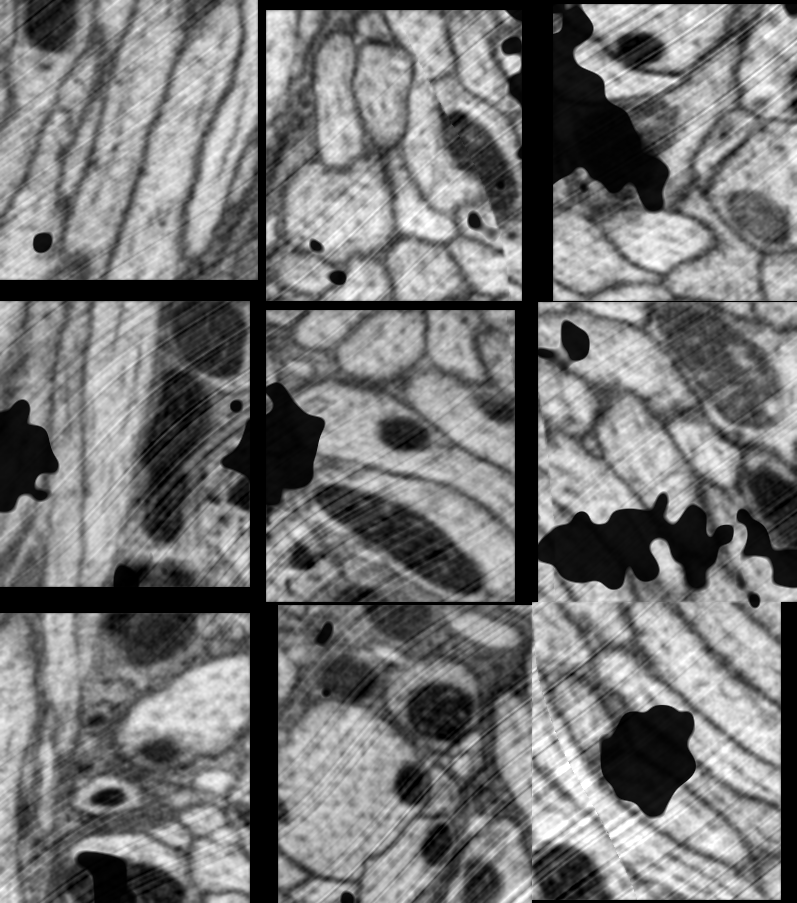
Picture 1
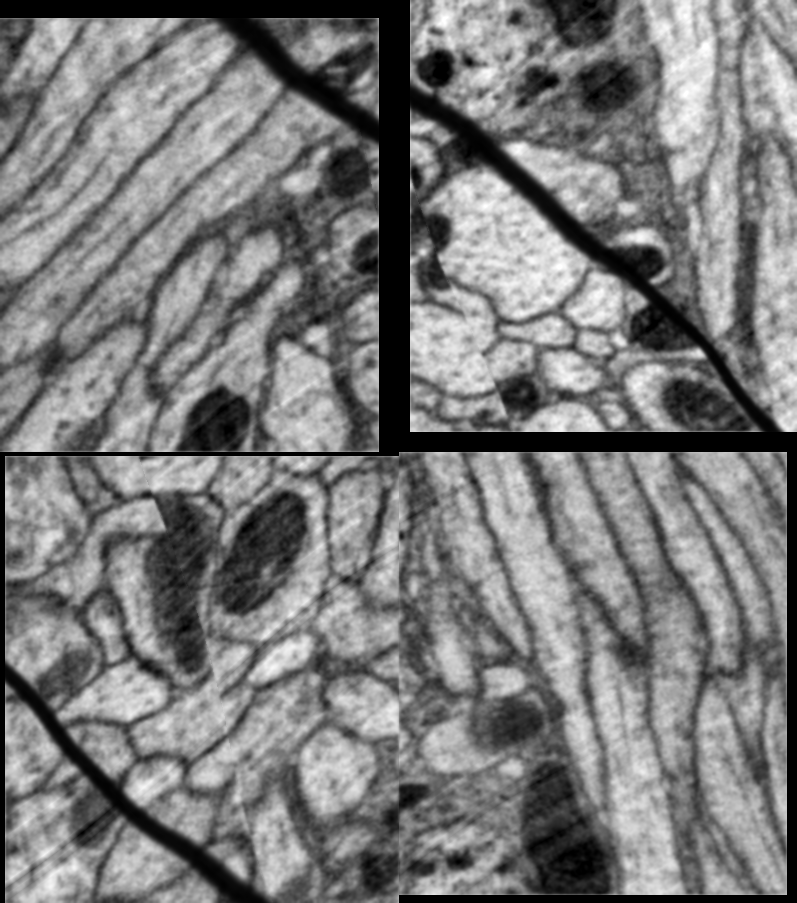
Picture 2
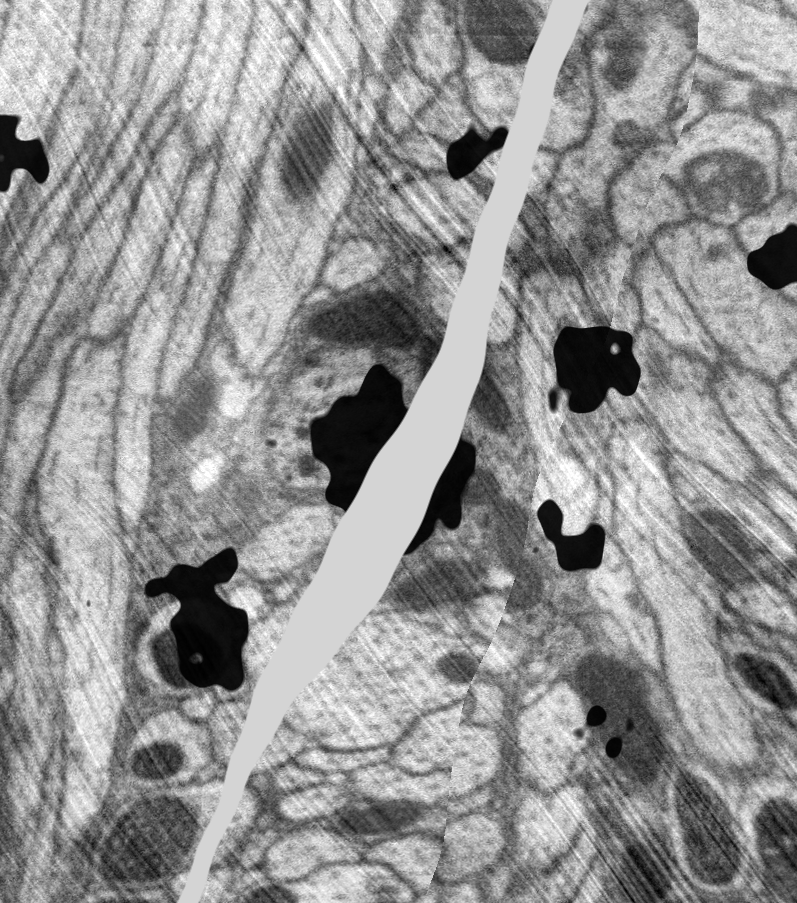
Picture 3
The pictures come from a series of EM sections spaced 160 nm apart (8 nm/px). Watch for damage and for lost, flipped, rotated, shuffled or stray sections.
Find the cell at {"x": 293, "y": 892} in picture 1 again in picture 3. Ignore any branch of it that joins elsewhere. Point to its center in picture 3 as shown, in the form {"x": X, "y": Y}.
{"x": 319, "y": 758}

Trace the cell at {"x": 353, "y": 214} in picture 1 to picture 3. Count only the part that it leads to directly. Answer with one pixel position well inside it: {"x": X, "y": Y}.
{"x": 449, "y": 118}

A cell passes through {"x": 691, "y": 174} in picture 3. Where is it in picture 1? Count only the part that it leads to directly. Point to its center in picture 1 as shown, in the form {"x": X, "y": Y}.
{"x": 652, "y": 239}

